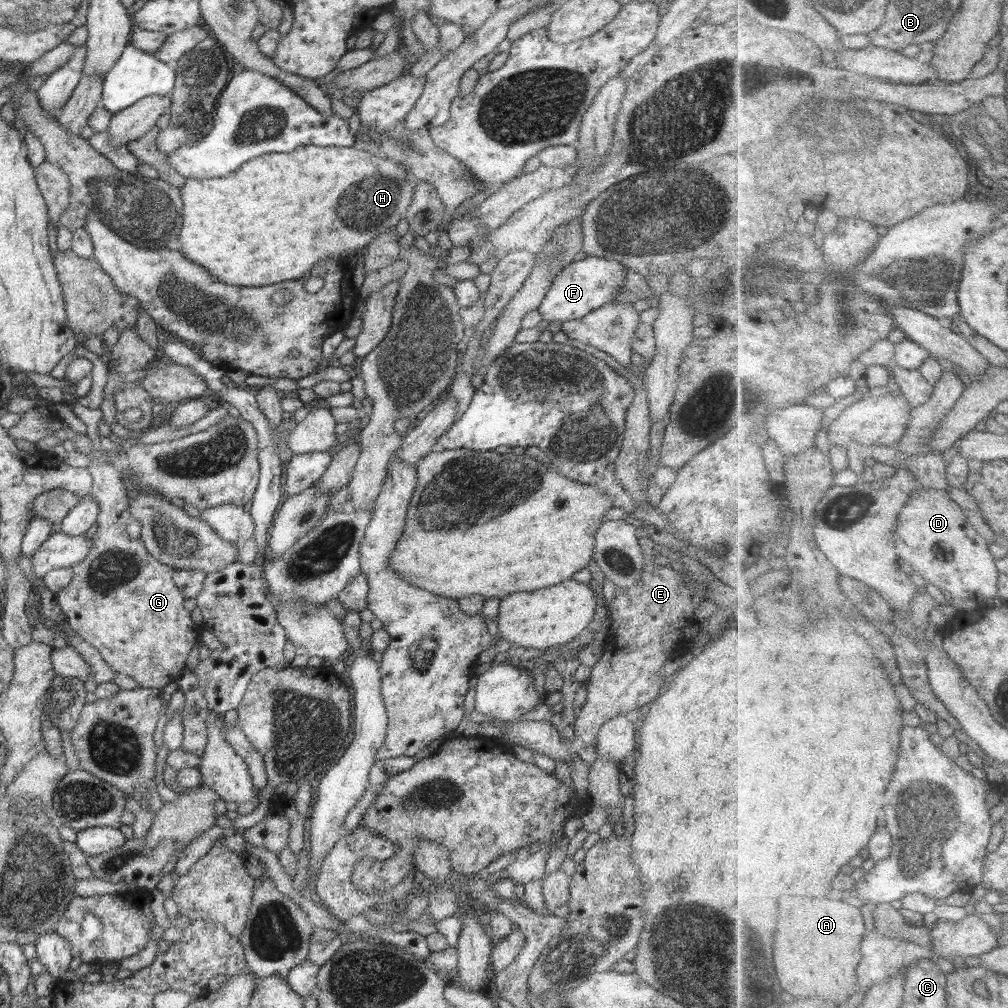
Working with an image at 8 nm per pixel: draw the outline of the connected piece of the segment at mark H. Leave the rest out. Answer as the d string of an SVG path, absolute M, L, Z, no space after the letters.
M304 144L289 153L260 155L258 158L246 162L242 168L238 168L234 174L230 174L226 178L186 179L185 185L180 188L180 196L182 196L184 206L182 208L184 224L181 224L179 230L179 242L182 244L182 252L188 260L208 268L218 280L222 280L226 284L247 287L268 286L282 282L282 280L300 279L302 276L306 276L308 272L312 272L312 268L316 264L320 264L322 260L328 258L346 260L350 255L364 249L373 238L376 238L381 232L386 232L389 228L395 227L402 218L405 218L404 214L413 201L414 193L415 184L409 179L409 174L404 167L384 156L375 155L364 149L364 146L357 144L355 146L330 145L329 147L319 147L318 145Z

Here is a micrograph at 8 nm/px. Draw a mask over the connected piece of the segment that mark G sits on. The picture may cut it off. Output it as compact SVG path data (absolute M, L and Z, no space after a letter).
M53 417L51 427L52 436L56 436L61 441L61 445L67 440L72 441L76 451L92 460L92 463L86 467L93 476L90 495L99 506L96 519L98 527L96 534L91 538L93 545L80 562L71 566L74 573L73 580L66 588L62 588L55 594L56 602L62 609L70 628L97 648L112 670L118 674L131 676L140 687L162 689L166 684L177 679L187 668L185 665L187 658L200 638L201 629L192 621L190 611L184 609L183 601L186 598L174 583L175 569L152 556L139 537L129 537L126 532L126 526L131 522L128 498L130 494L126 491L130 488L126 487L126 479L122 471L118 470L112 462L107 462L106 452L102 451L102 448L94 449L90 438L72 431L61 417Z

